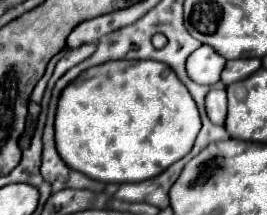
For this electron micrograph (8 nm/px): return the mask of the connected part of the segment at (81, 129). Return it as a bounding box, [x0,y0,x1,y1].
[56,60,200,182]

